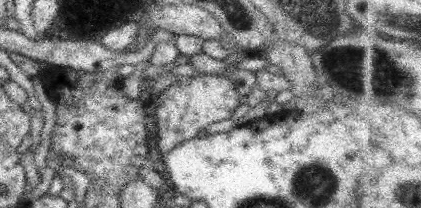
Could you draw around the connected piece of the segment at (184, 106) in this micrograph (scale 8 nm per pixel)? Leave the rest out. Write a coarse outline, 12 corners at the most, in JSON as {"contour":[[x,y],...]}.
{"contour":[[224,73],[178,77],[157,95],[159,152],[230,118]]}

